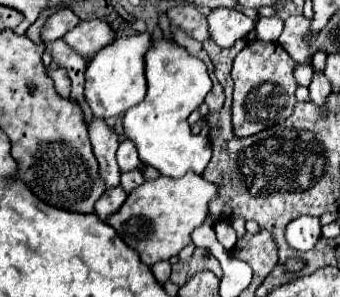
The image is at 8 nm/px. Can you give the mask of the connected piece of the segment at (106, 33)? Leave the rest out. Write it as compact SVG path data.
M88 19L88 21L80 21L78 27L68 31L62 39L84 61L88 61L102 47L106 47L116 39L116 31L102 19Z

